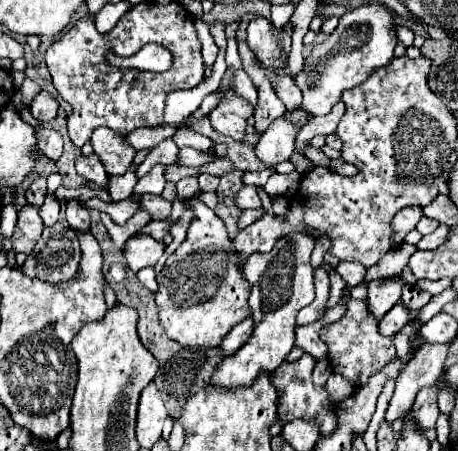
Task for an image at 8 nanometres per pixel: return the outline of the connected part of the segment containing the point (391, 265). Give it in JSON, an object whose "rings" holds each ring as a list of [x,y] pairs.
{"rings":[[[403,242],[400,246],[392,249],[383,259],[379,259],[375,265],[371,265],[365,273],[365,279],[353,287],[351,295],[357,299],[363,299],[367,295],[367,285],[375,279],[385,279],[385,277],[395,277],[401,275],[403,267],[409,263],[409,258],[416,251],[415,245],[406,244]]]}

